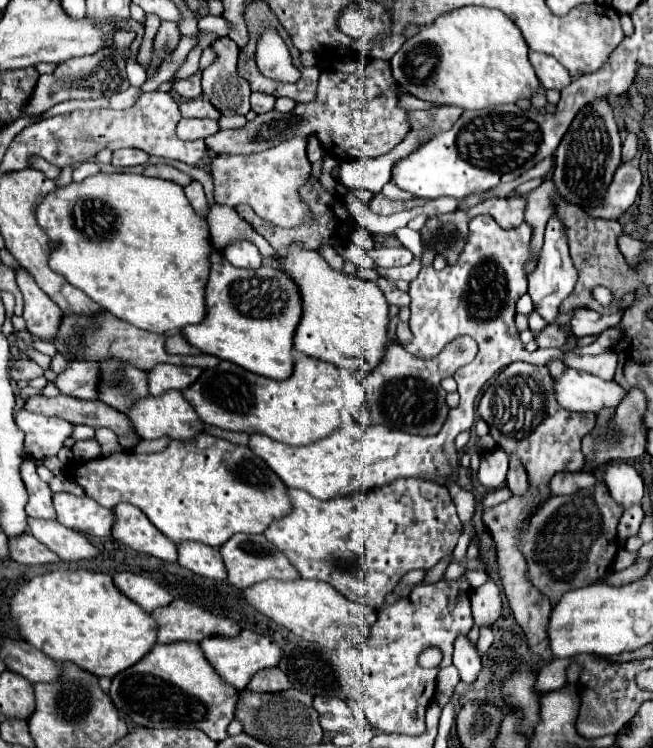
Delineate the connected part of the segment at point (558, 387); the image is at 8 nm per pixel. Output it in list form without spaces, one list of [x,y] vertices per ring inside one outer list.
[[[565,367],[561,377],[555,377],[555,397],[563,409],[597,413],[603,407],[617,407],[625,391],[615,381],[603,381],[587,371]]]

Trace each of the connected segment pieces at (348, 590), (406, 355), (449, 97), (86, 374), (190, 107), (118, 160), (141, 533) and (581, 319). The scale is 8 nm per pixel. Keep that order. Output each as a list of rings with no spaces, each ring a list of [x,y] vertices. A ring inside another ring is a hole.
[[[395,479],[383,487],[369,491],[355,491],[351,495],[321,501],[311,497],[303,489],[287,489],[291,501],[291,513],[273,521],[265,529],[265,537],[291,561],[291,565],[305,579],[319,579],[333,585],[343,597],[365,603],[371,609],[379,609],[385,595],[395,589],[397,579],[413,569],[429,569],[443,557],[449,557],[455,549],[463,525],[457,517],[455,503],[447,487],[427,479]]]
[[[471,337],[453,339],[437,357],[419,359],[411,355],[403,345],[391,343],[385,347],[381,363],[363,379],[363,387],[367,391],[367,407],[371,413],[371,423],[387,425],[391,429],[399,429],[413,435],[435,435],[443,427],[447,419],[447,403],[445,391],[441,389],[441,379],[445,375],[453,375],[457,367],[469,363],[477,353],[477,345]]]
[[[459,7],[443,17],[437,17],[431,25],[421,27],[419,33],[405,41],[389,63],[397,83],[417,99],[439,105],[457,105],[461,109],[485,109],[501,103],[515,103],[521,97],[531,97],[531,93],[539,87],[539,79],[527,53],[529,47],[523,41],[519,27],[505,13],[485,7]]]
[[[69,361],[67,369],[57,377],[55,385],[63,395],[77,399],[97,399],[99,395],[99,365],[95,361]]]
[[[199,97],[199,99],[191,99],[191,101],[183,101],[179,105],[181,115],[185,117],[207,117],[207,119],[221,119],[221,113],[211,105],[211,101]]]
[[[117,149],[113,153],[113,165],[115,167],[133,167],[133,165],[143,165],[149,161],[149,155],[143,153],[141,149]]]
[[[119,503],[113,507],[115,523],[113,523],[113,537],[131,549],[139,553],[147,553],[153,557],[159,557],[163,561],[175,561],[177,557],[177,545],[163,537],[151,521],[147,521],[147,515],[141,513],[135,505]]]
[[[575,309],[571,317],[571,331],[575,337],[585,337],[585,335],[599,335],[605,329],[617,325],[621,315],[599,315],[591,309]]]

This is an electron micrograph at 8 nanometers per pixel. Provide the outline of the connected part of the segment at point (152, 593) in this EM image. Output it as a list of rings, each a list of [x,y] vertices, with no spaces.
[[[121,571],[113,575],[113,583],[115,587],[129,597],[133,603],[137,603],[143,611],[153,611],[157,607],[163,607],[167,603],[171,603],[171,595],[157,585],[153,579],[143,577],[143,575],[135,575],[131,571]]]

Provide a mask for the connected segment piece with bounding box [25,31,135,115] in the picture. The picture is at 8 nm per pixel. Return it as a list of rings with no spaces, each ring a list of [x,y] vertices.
[[[115,31],[115,33],[109,35],[109,39],[111,39],[113,47],[109,47],[109,49],[103,47],[97,53],[87,55],[87,57],[67,59],[67,61],[57,65],[55,73],[41,75],[39,85],[35,87],[35,95],[31,97],[31,101],[25,107],[25,113],[29,113],[29,115],[43,113],[43,111],[51,109],[53,105],[57,105],[65,99],[99,99],[99,97],[109,97],[113,93],[125,91],[129,87],[129,81],[127,81],[127,75],[125,75],[125,61],[123,61],[119,51],[133,43],[135,33]]]

